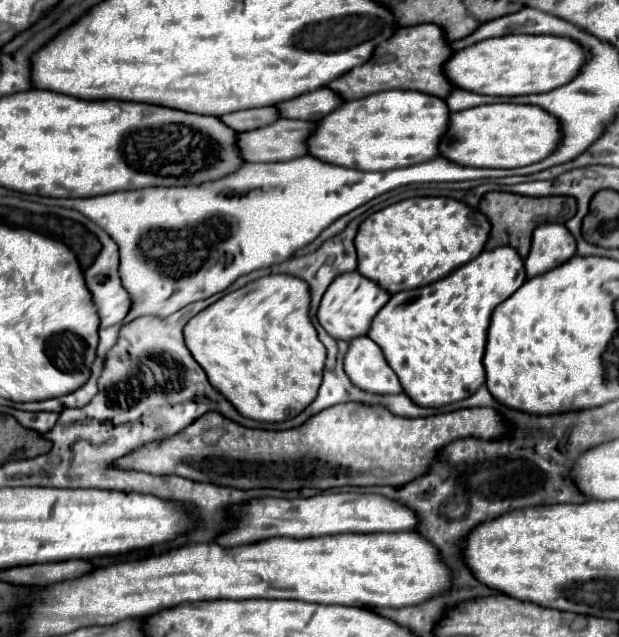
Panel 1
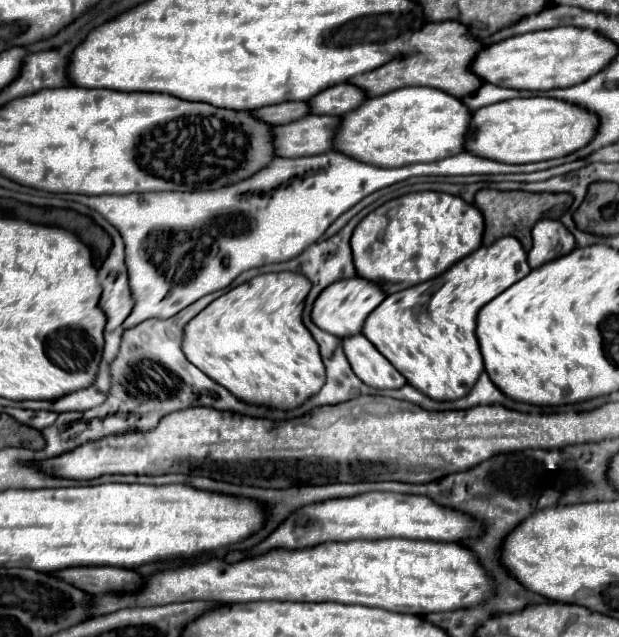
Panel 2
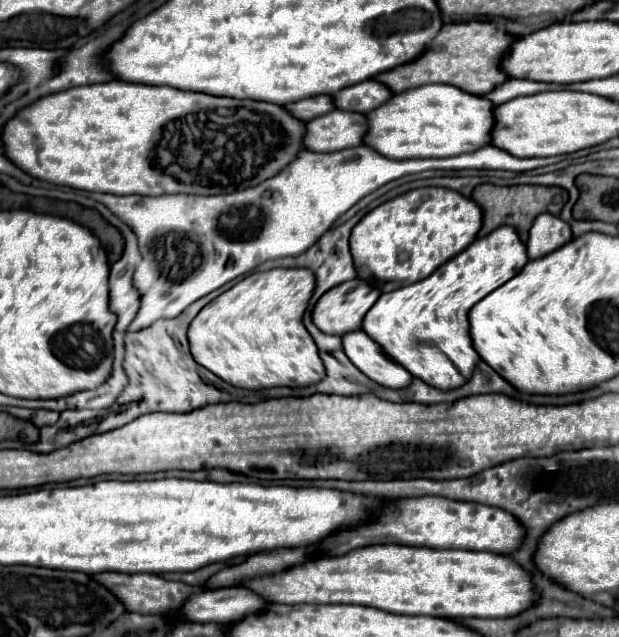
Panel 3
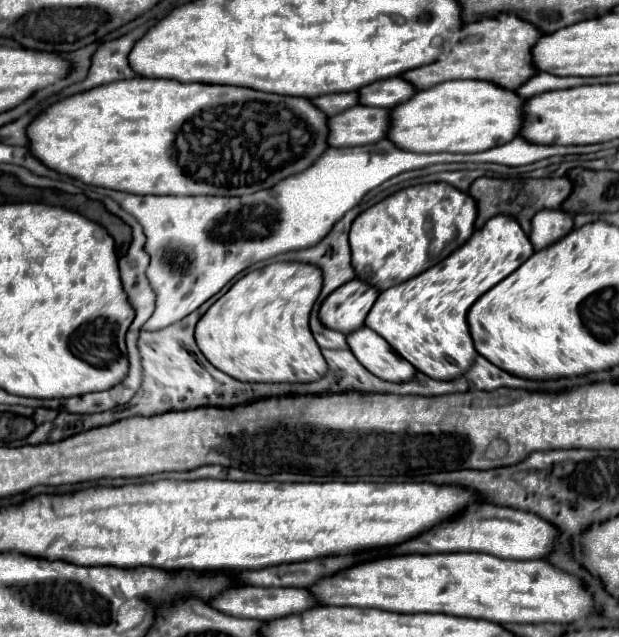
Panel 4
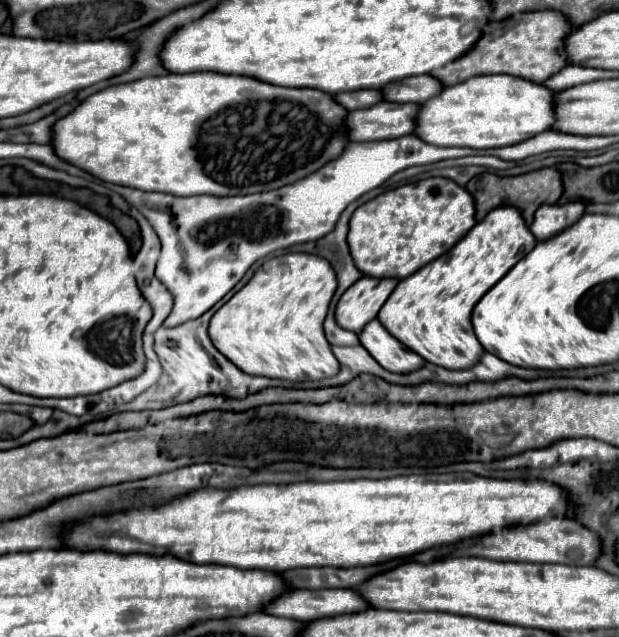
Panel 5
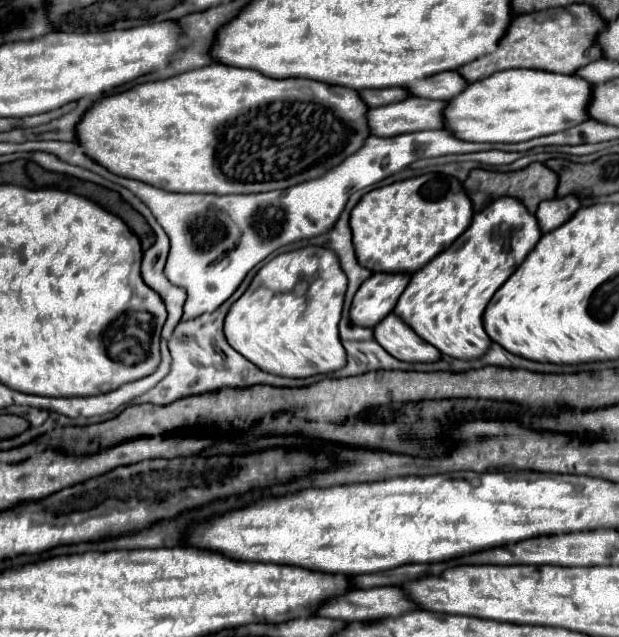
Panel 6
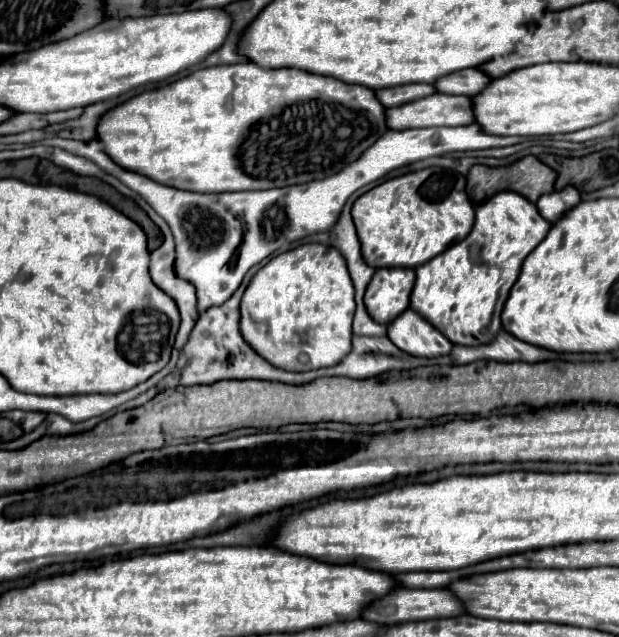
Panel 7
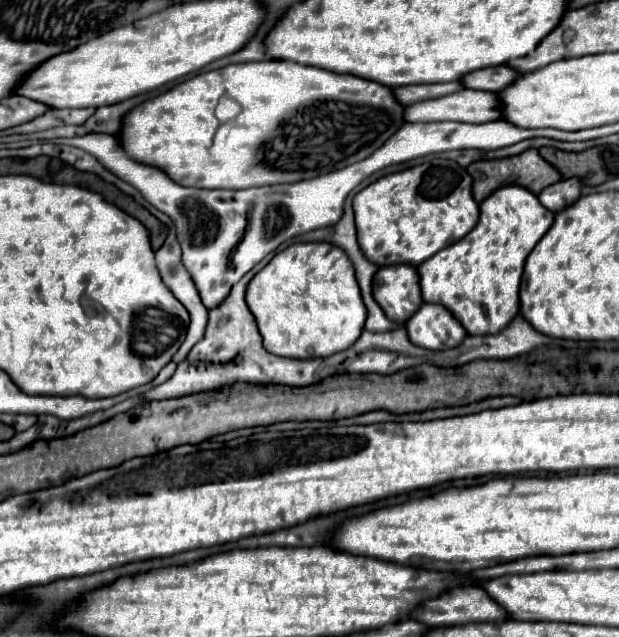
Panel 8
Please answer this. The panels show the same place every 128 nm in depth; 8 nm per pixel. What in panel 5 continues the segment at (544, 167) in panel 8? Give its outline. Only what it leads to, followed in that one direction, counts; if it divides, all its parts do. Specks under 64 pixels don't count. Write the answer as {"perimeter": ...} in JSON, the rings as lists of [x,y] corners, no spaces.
{"perimeter":[[[540,168],[540,170],[528,172],[528,174],[520,174],[520,176],[478,174],[466,184],[466,190],[472,194],[472,198],[476,202],[476,220],[482,220],[490,208],[496,208],[500,204],[510,204],[510,206],[514,204],[516,208],[522,210],[524,220],[530,226],[538,206],[558,202],[558,198],[562,196],[562,180],[560,180],[560,172],[556,168]]]}

